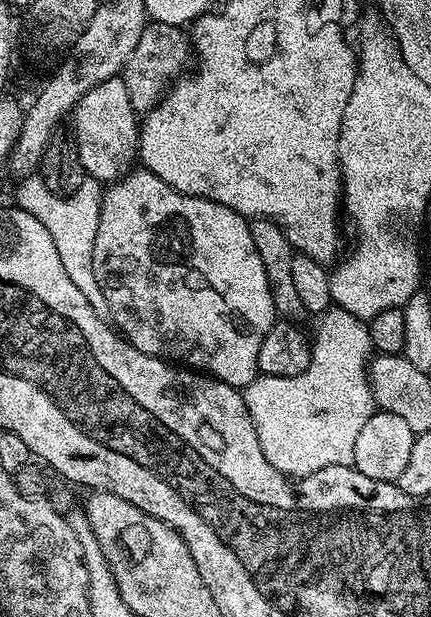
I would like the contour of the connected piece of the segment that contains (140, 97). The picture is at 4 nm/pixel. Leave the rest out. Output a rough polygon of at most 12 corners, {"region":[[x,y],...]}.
{"region":[[150,22],[120,76],[153,111],[192,60],[176,24]]}

